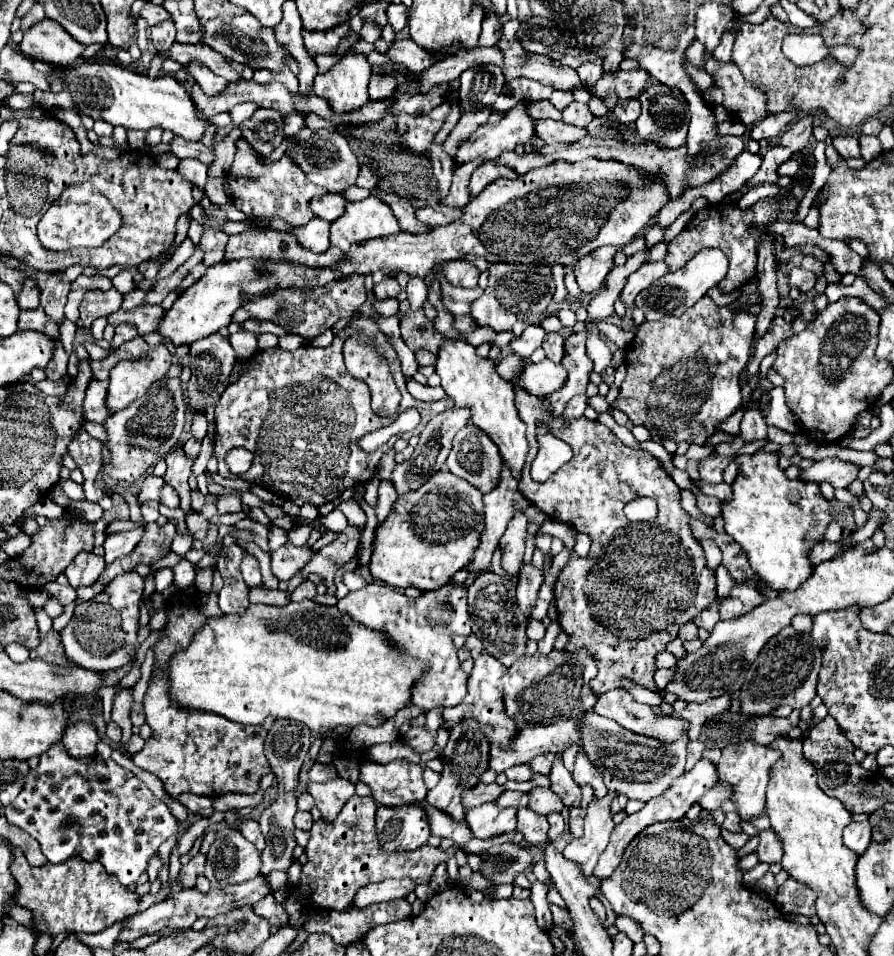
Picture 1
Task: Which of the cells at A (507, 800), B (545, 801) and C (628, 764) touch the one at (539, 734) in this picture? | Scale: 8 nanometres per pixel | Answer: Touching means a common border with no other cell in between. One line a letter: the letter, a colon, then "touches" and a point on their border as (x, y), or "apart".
A: apart
B: apart
C: touches (579, 730)

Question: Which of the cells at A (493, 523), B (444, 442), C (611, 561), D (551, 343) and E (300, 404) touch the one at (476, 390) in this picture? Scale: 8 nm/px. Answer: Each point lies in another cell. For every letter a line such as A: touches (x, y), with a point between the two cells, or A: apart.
A: touches (510, 472)
B: touches (465, 408)
C: touches (524, 424)
D: apart
E: touches (451, 399)

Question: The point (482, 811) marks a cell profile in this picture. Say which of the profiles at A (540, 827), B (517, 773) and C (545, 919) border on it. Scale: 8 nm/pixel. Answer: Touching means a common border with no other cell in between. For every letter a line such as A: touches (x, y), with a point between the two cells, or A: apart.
A: touches (516, 818)
B: apart
C: apart

